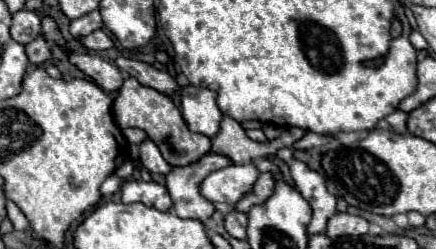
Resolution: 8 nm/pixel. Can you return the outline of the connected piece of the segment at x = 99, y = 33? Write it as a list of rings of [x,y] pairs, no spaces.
[[[96,30],[88,36],[82,36],[82,38],[78,38],[78,42],[88,50],[108,50],[108,48],[114,46],[104,30]]]

